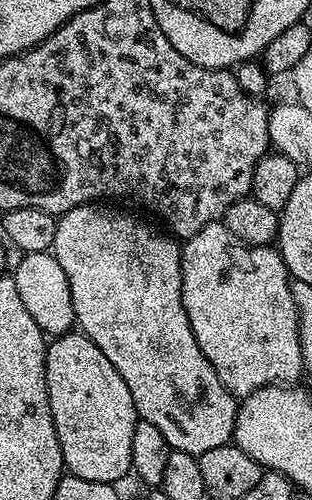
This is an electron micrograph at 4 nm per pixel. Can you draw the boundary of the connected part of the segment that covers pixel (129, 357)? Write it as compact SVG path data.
M98 203L81 205L57 218L52 252L60 267L64 267L64 275L68 275L77 328L108 355L108 363L120 371L120 379L132 391L132 403L139 418L159 429L171 450L179 449L198 458L204 451L231 444L239 402L220 383L220 375L216 375L212 363L200 351L196 335L192 335L192 323L188 323L182 302L179 242L161 228L153 229L126 213L102 208L106 207Z

